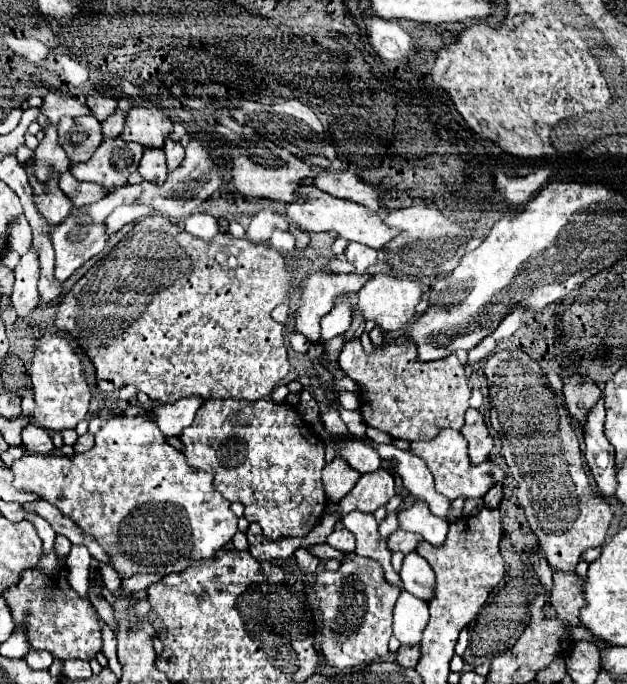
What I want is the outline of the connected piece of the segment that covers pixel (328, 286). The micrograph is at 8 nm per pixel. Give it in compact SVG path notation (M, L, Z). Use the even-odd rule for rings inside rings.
M310 274L302 280L302 300L296 312L294 330L306 336L312 344L320 342L320 318L330 312L338 296L354 296L370 274Z

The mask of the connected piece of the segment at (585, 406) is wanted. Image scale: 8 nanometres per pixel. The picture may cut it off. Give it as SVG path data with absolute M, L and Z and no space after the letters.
M562 380L562 392L568 404L570 414L584 424L588 410L594 406L594 402L600 398L600 388L592 380Z

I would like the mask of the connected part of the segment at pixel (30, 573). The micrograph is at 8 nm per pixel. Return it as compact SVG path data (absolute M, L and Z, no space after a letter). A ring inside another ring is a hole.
M54 550L44 552L34 568L22 572L18 584L2 592L6 606L14 616L16 628L26 628L28 644L36 650L48 650L58 660L80 658L94 660L102 650L102 626L96 610L88 598L80 598L68 584L66 560L58 558Z

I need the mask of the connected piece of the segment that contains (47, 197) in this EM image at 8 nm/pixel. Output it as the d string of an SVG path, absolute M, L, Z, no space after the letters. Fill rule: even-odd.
M30 158L24 168L26 168L26 174L28 174L28 180L30 180L30 186L34 190L34 196L32 196L32 202L36 204L38 212L46 218L46 222L50 226L56 226L56 224L62 224L62 220L70 214L70 208L72 208L72 202L70 198L58 188L58 178L60 174L54 172L50 174L50 180L46 184L42 184L34 170L32 170L32 164L34 164L34 158Z

